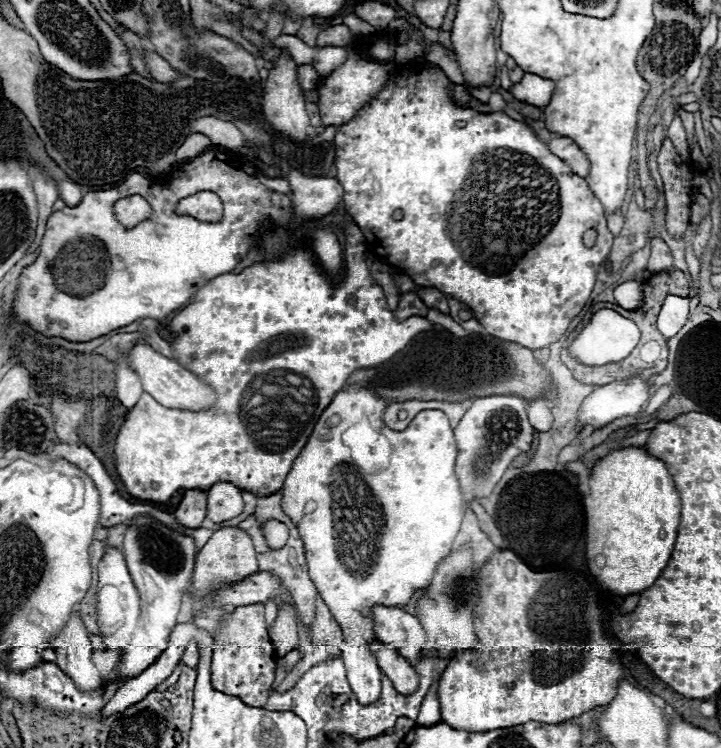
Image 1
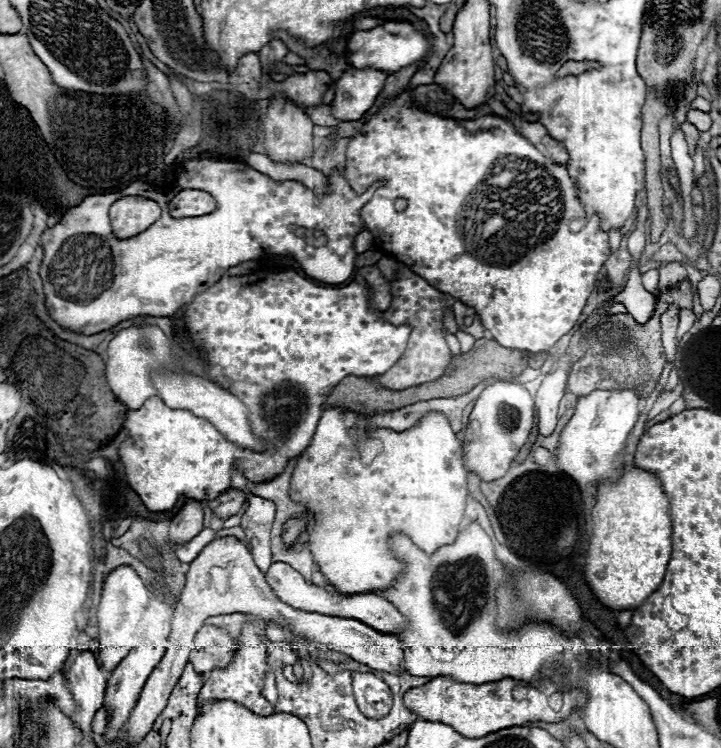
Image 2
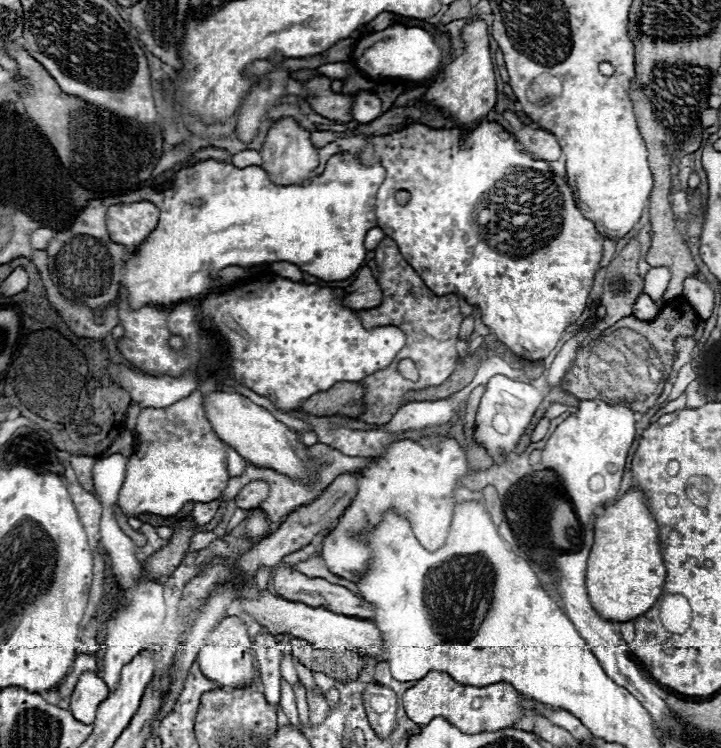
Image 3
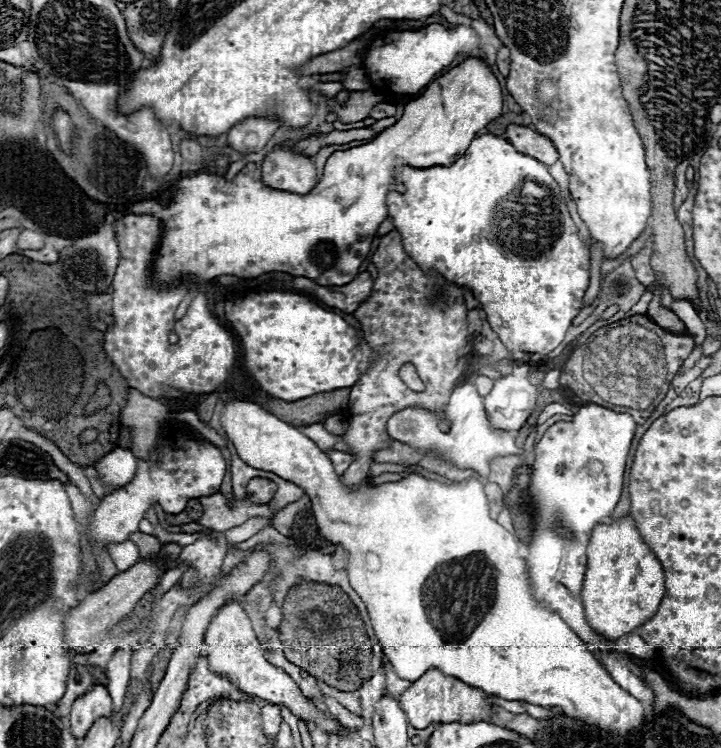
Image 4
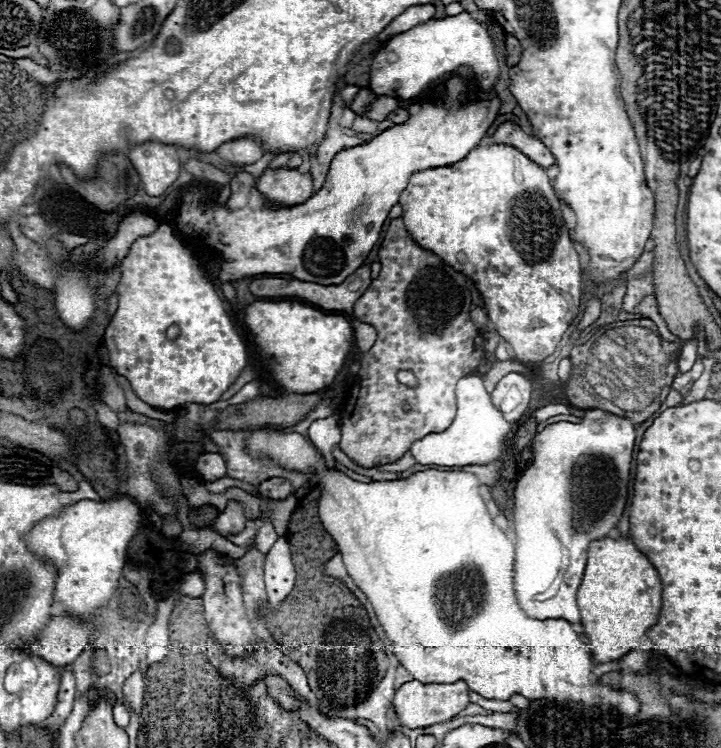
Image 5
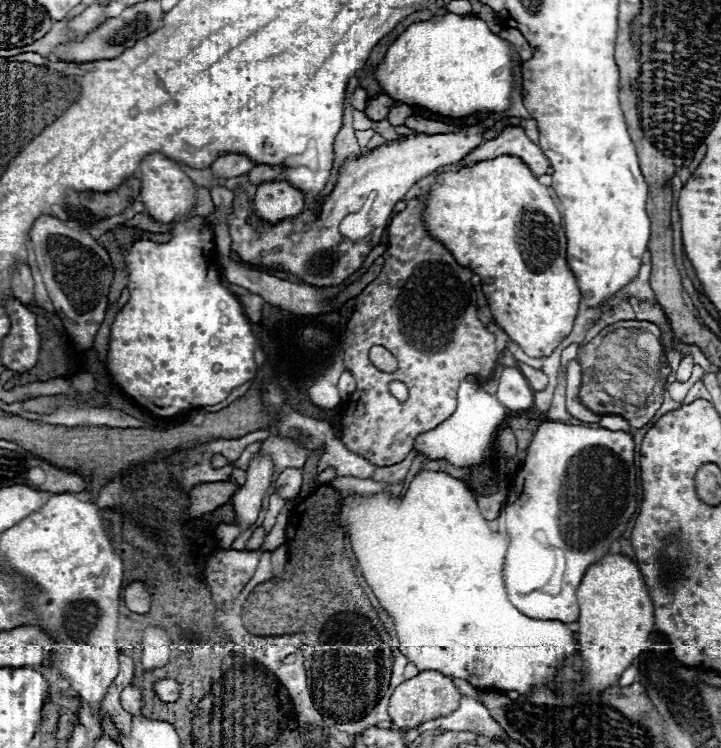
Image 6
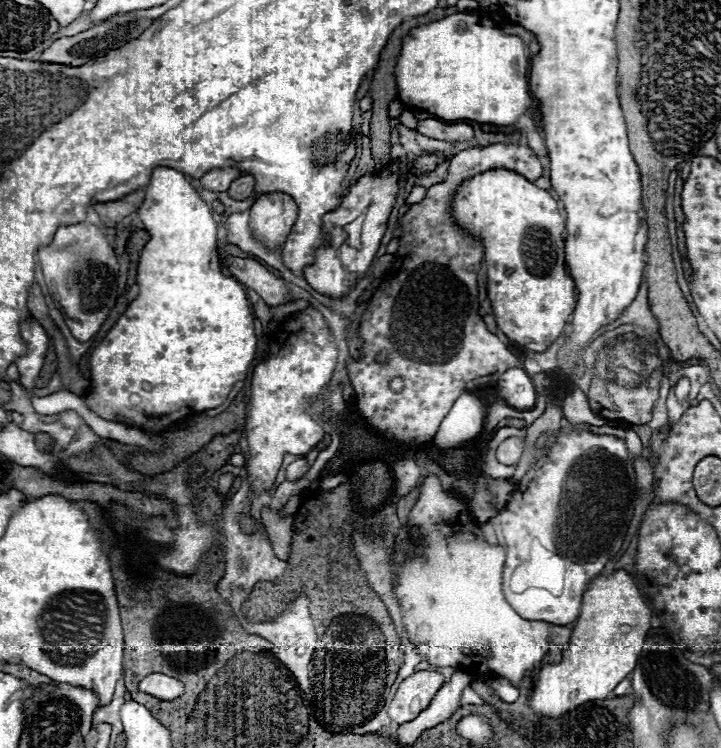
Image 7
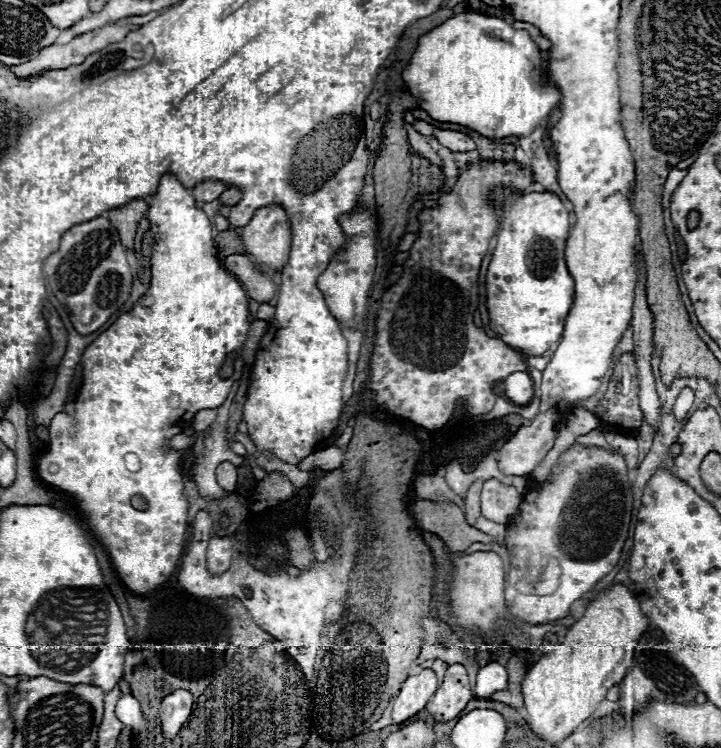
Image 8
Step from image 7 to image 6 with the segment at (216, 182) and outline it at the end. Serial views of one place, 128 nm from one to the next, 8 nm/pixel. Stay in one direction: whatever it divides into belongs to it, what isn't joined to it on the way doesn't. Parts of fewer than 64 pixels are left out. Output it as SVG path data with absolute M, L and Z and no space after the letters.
M224 154L218 156L212 164L212 172L216 178L224 176L224 178L232 178L232 176L242 176L246 174L250 168L254 168L256 162L252 162L248 156L244 154Z

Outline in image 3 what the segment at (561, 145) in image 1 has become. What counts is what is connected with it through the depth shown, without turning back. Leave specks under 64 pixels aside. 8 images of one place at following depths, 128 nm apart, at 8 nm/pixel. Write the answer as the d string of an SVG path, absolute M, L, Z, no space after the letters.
M506 110L502 116L508 120L508 124L512 128L512 134L516 136L518 144L528 154L532 154L532 156L536 156L540 160L546 160L546 162L554 162L554 160L558 160L562 156L562 148L560 148L558 140L550 132L532 130L530 126L524 126L520 122L520 118L510 110Z

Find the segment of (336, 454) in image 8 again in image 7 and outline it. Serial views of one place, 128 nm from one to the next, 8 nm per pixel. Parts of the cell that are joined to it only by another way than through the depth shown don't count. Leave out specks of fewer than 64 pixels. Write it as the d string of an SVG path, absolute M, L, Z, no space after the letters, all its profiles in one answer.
M296 460L286 468L286 480L300 480L306 474L306 460Z

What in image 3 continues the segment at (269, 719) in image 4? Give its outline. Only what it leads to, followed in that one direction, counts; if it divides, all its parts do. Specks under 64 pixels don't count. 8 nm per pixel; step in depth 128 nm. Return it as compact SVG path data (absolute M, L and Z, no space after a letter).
M262 630L260 636L252 640L252 650L258 658L258 670L260 670L260 680L262 680L262 692L268 700L268 704L278 706L280 702L280 660L282 660L282 650L274 642L274 636Z

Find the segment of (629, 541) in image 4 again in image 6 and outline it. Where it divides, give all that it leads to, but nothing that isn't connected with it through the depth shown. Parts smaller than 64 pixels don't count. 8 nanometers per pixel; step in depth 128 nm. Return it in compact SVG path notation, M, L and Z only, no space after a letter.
M606 554L586 570L576 596L580 604L578 652L584 658L586 682L576 686L574 692L602 692L616 684L618 676L632 664L648 642L654 626L650 590L632 558L624 554Z

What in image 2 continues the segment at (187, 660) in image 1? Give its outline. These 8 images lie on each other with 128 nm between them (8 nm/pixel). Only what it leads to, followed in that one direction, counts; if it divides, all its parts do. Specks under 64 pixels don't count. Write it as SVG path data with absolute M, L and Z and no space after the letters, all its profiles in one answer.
M204 626L194 640L190 650L190 664L196 672L206 674L212 668L224 668L232 660L236 650L236 640L214 626Z

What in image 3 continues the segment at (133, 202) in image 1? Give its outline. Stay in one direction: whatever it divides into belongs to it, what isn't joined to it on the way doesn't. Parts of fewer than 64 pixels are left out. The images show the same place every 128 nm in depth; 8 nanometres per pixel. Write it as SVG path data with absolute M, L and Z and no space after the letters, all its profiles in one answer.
M152 202L114 204L108 208L108 232L112 242L134 250L158 224L160 210Z

